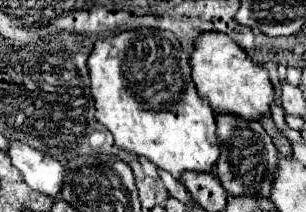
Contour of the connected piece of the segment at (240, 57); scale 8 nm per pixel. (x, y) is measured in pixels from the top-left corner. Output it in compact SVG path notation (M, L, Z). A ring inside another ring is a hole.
M203 32L195 38L193 46L191 78L199 96L209 102L213 112L231 112L245 116L247 120L257 120L261 114L269 114L269 104L273 102L269 72L255 64L237 42L221 32Z

